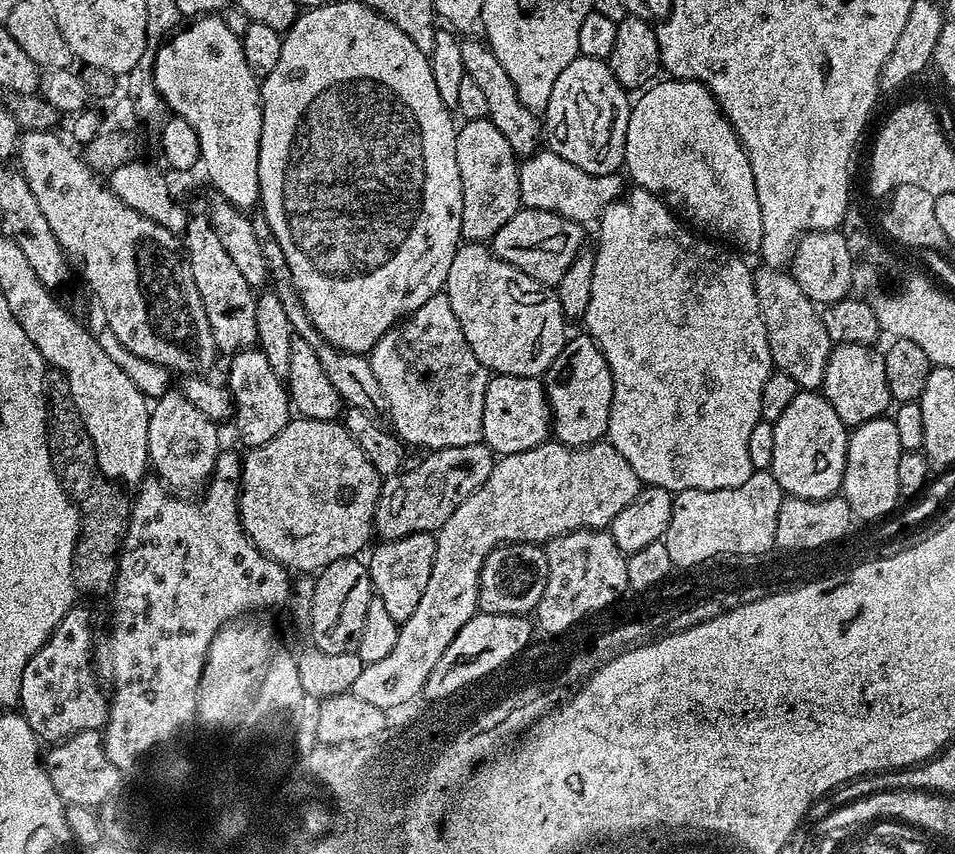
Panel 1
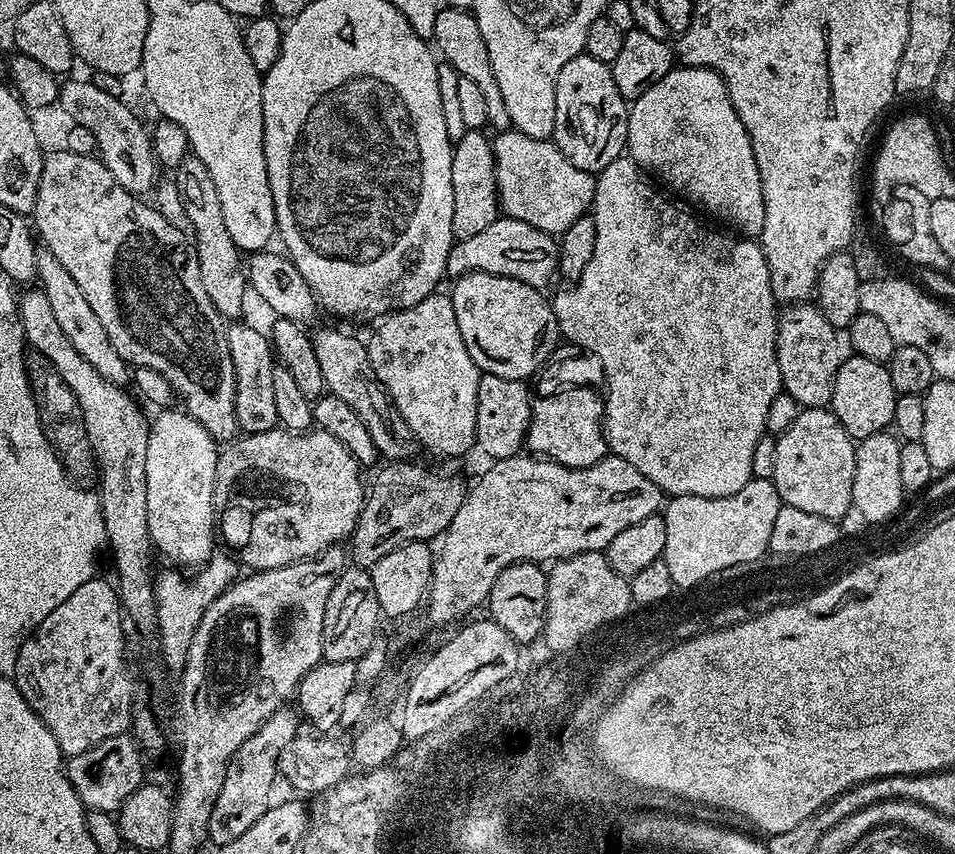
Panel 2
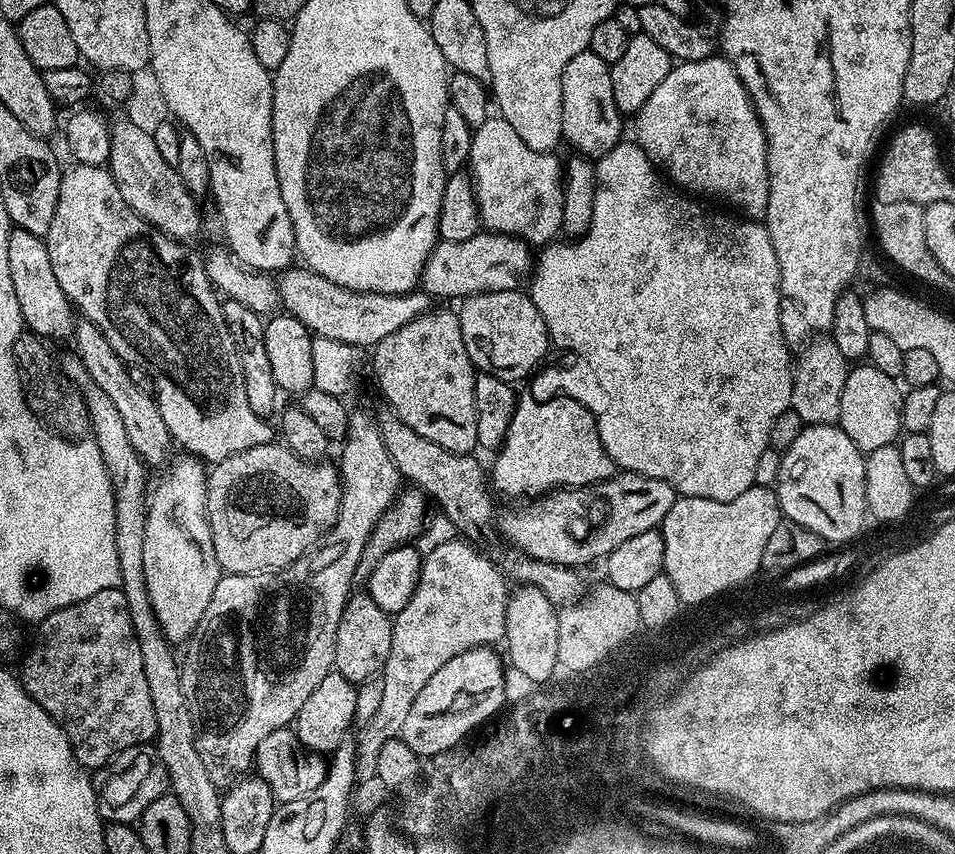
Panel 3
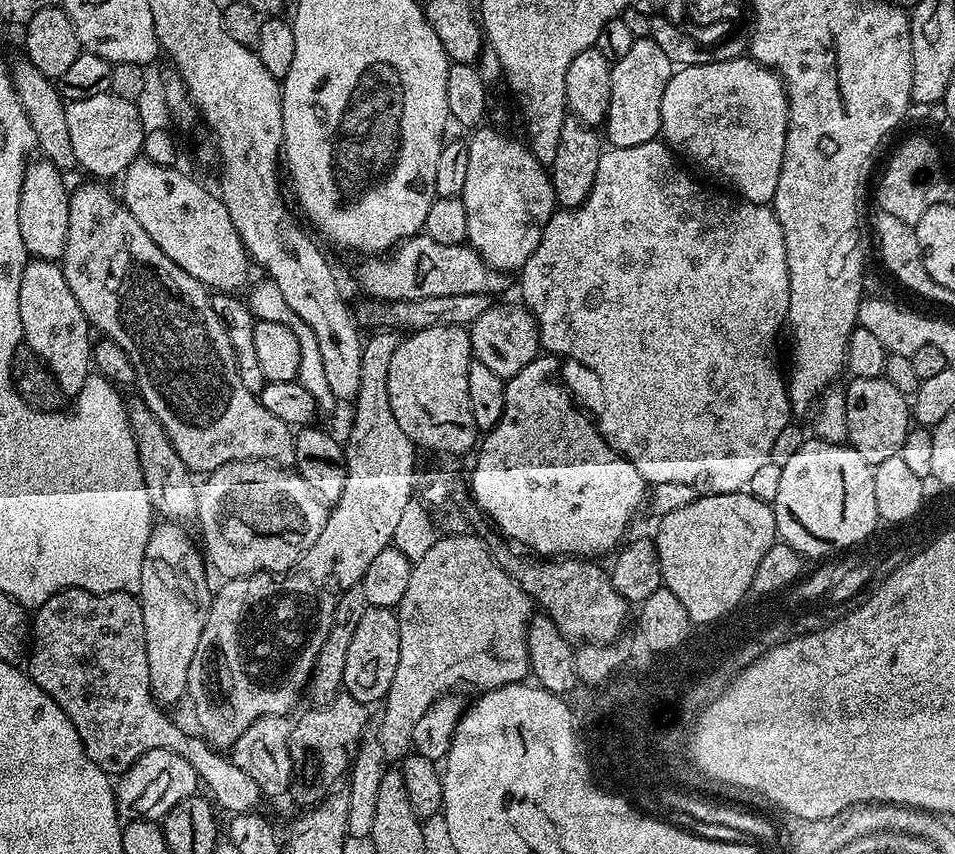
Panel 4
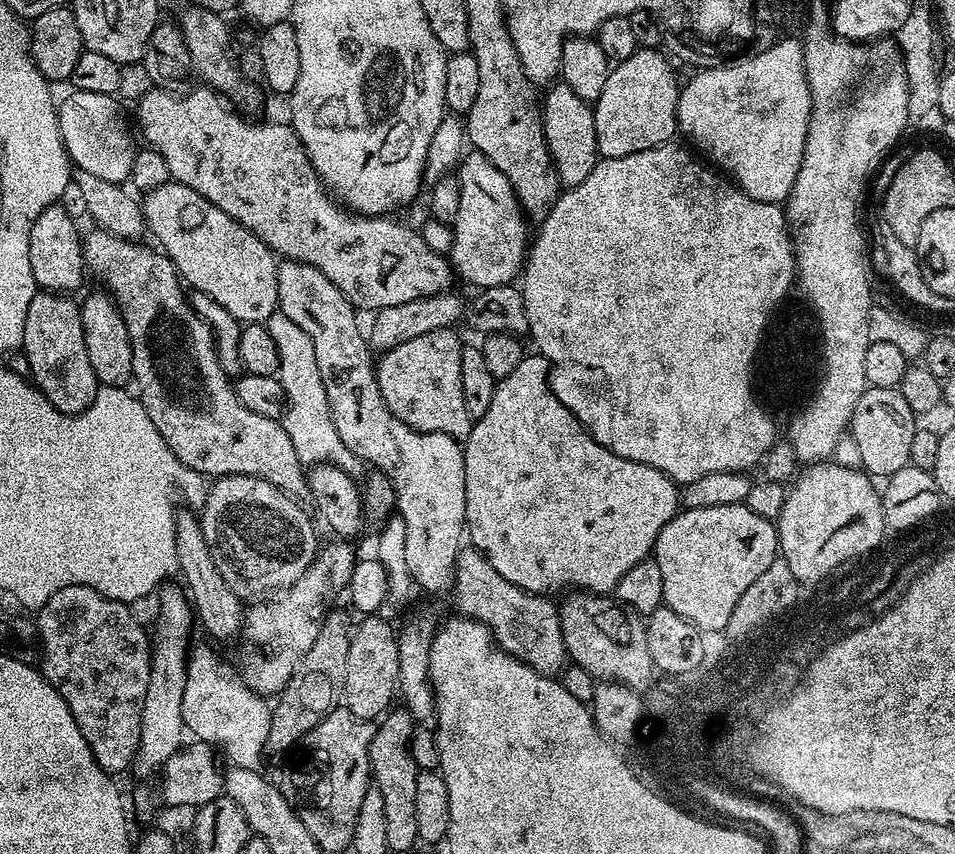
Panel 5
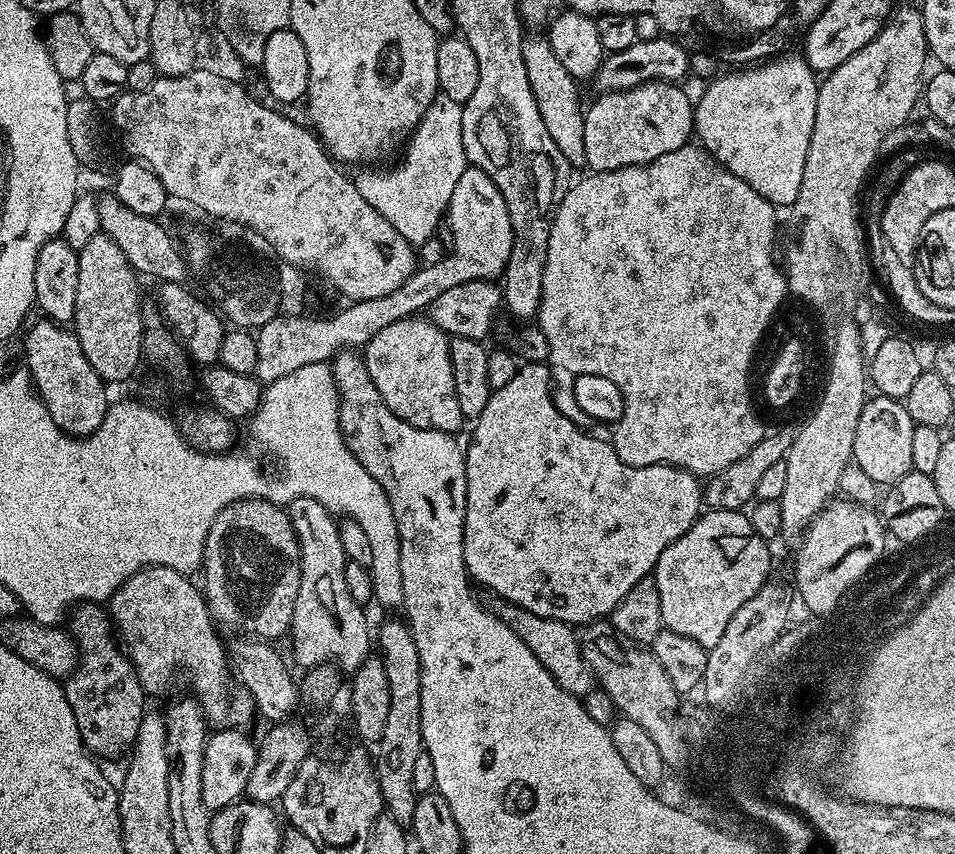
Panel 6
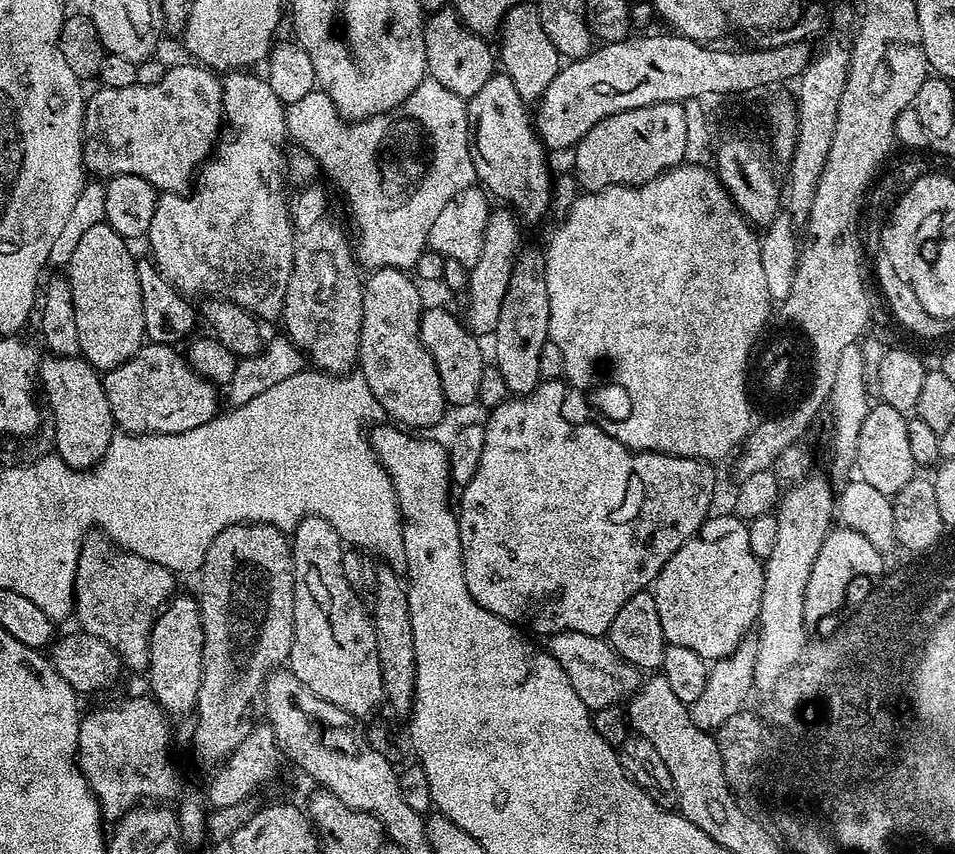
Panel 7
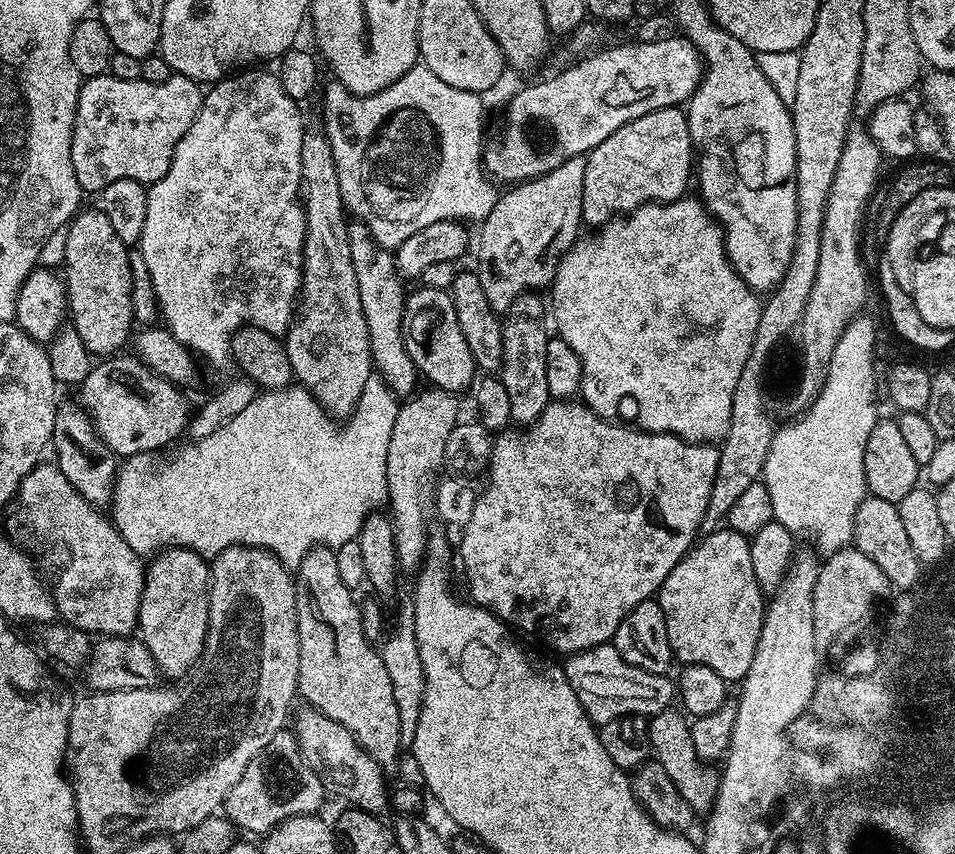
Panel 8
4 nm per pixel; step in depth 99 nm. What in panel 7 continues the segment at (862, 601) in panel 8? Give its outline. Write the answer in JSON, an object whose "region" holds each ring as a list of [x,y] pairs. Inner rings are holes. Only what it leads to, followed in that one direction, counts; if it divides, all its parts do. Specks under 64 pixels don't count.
{"region":[[[845,526],[837,527],[829,532],[822,542],[822,550],[818,550],[818,558],[814,558],[814,570],[810,570],[810,582],[806,582],[806,598],[804,599],[804,622],[812,625],[820,620],[824,612],[832,612],[836,604],[840,604],[840,596],[844,596],[844,584],[856,576],[856,572],[885,571],[885,558],[882,552],[870,544],[869,539]]]}

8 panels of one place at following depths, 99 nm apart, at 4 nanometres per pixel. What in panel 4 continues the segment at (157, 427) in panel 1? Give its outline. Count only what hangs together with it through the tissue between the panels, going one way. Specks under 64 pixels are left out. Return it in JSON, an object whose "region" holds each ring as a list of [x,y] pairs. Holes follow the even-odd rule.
{"region":[[[160,522],[153,527],[146,554],[142,558],[142,582],[138,599],[142,606],[142,622],[146,630],[146,662],[150,662],[150,690],[161,706],[176,704],[188,695],[190,662],[198,650],[208,605],[214,595],[208,589],[204,573],[206,560],[201,549],[175,522]]]}

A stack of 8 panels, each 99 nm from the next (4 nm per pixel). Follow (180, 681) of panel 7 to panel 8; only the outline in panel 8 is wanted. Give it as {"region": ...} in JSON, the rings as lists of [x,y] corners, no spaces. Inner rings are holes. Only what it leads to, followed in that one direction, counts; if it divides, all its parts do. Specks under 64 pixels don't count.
{"region":[[[165,548],[147,561],[140,613],[136,619],[138,636],[144,641],[146,650],[150,650],[159,675],[169,676],[169,681],[176,682],[187,677],[204,652],[208,633],[208,583],[211,580],[209,561],[189,548]]]}

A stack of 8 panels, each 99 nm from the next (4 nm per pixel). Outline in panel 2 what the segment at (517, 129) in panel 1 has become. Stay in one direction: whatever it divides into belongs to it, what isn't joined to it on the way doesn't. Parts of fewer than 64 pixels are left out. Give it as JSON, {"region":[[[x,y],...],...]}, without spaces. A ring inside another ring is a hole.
{"region":[[[441,7],[439,14],[434,18],[431,39],[443,63],[452,67],[459,76],[470,78],[470,82],[475,82],[478,86],[486,101],[488,124],[496,127],[496,130],[507,129],[510,125],[510,114],[506,114],[506,102],[502,102],[502,90],[498,90],[498,82],[494,78],[494,66],[490,66],[490,50],[486,50],[486,42],[482,39],[482,30],[478,30],[475,15],[463,8]]]}

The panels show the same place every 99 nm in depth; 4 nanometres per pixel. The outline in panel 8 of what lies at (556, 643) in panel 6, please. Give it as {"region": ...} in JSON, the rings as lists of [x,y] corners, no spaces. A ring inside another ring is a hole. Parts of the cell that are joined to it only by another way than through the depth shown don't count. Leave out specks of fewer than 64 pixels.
{"region":[[[615,643],[599,644],[590,650],[571,653],[563,661],[562,667],[570,686],[574,686],[574,694],[578,694],[578,702],[586,710],[592,723],[599,726],[628,716],[644,716],[651,718],[660,712],[669,711],[678,696],[678,688],[667,679],[667,675],[658,672],[647,672],[622,658],[618,654]]]}

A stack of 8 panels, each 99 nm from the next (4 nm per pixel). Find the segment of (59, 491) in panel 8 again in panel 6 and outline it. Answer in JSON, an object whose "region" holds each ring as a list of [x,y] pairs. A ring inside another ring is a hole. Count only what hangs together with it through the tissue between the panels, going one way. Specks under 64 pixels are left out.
{"region":[[[152,565],[134,573],[126,583],[107,601],[106,608],[112,617],[118,639],[128,654],[128,661],[134,666],[138,674],[138,682],[143,686],[145,693],[160,692],[164,683],[181,668],[188,675],[192,683],[191,691],[195,699],[200,702],[200,709],[204,712],[207,723],[221,728],[247,729],[248,723],[254,717],[254,705],[252,695],[245,692],[243,687],[236,686],[232,689],[234,676],[228,673],[228,652],[220,641],[221,633],[218,625],[212,619],[212,611],[208,608],[208,602],[204,598],[203,591],[192,585],[193,581],[183,576],[178,570],[170,570],[170,566]]]}

